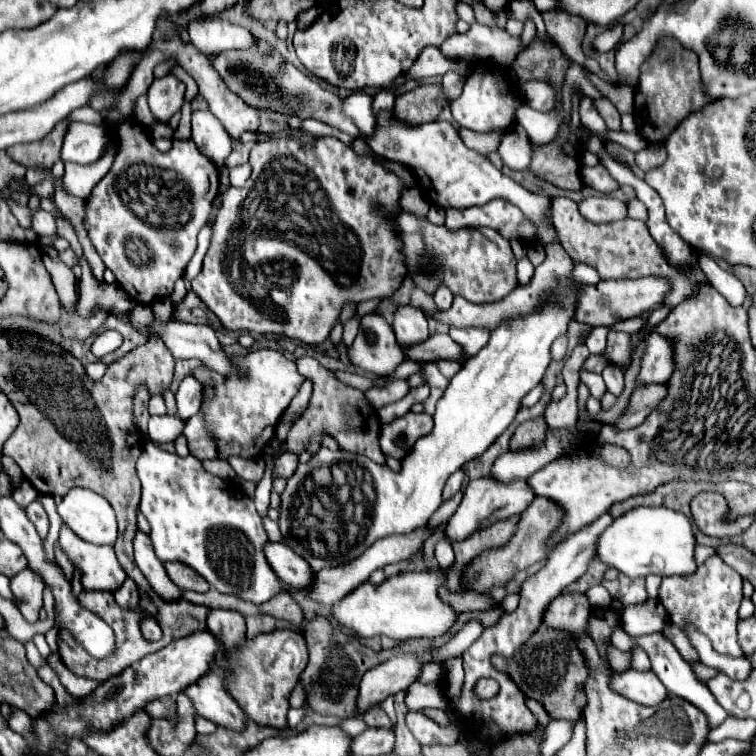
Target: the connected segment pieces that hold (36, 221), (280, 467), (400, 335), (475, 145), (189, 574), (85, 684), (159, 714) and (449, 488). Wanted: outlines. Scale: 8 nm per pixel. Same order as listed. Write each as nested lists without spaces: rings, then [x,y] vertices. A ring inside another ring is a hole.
[[[45,210],[33,212],[33,230],[39,238],[57,238],[55,218]]]
[[[283,454],[283,458],[277,458],[271,478],[273,478],[273,480],[277,480],[279,476],[285,478],[285,480],[291,478],[293,472],[295,472],[295,462],[297,462],[297,456],[295,456],[295,454]]]
[[[397,306],[393,314],[393,330],[401,346],[411,346],[411,342],[423,342],[429,336],[427,316],[415,306]]]
[[[463,128],[459,130],[459,134],[461,134],[461,140],[463,140],[469,148],[477,150],[479,154],[487,154],[487,152],[491,152],[491,150],[497,150],[499,140],[501,140],[501,134],[475,134],[475,132],[463,130]]]
[[[167,562],[165,570],[169,574],[169,578],[181,588],[181,590],[195,590],[195,592],[207,592],[209,586],[207,582],[203,582],[203,578],[199,578],[189,566],[183,566],[181,562]]]
[[[51,652],[51,654],[47,656],[47,662],[57,670],[57,674],[59,674],[59,678],[61,678],[63,686],[65,686],[75,698],[83,698],[92,695],[95,690],[101,686],[101,684],[95,682],[95,680],[81,678],[81,676],[75,676],[73,672],[69,672],[69,670],[61,664],[61,660],[57,658],[55,652]]]
[[[161,698],[161,700],[151,700],[147,702],[144,710],[152,718],[167,718],[167,710],[165,706],[175,706],[175,702],[171,698]]]
[[[457,470],[457,472],[447,480],[447,486],[443,488],[443,502],[447,502],[449,498],[453,498],[453,496],[461,490],[461,484],[463,484],[463,470]]]

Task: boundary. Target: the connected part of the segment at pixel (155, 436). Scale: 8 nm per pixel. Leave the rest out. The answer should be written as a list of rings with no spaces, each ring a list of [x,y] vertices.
[[[151,416],[149,420],[149,436],[155,442],[173,442],[183,434],[183,422],[175,416]]]

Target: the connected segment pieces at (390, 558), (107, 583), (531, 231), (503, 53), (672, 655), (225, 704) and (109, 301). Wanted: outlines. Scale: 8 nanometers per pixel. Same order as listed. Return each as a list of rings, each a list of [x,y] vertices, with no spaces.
[[[423,526],[423,528],[417,528],[413,530],[411,534],[401,534],[401,536],[387,536],[387,538],[381,538],[379,542],[371,544],[359,558],[343,564],[343,566],[335,566],[335,568],[325,568],[319,572],[319,578],[315,580],[315,590],[311,590],[311,596],[313,600],[321,602],[321,604],[335,604],[339,602],[339,598],[343,598],[343,594],[349,594],[351,590],[355,590],[361,582],[367,582],[369,576],[379,570],[379,568],[385,568],[389,564],[397,564],[397,562],[403,562],[403,560],[409,560],[411,556],[415,556],[417,552],[423,550],[423,544],[427,542],[429,536],[433,536],[435,528],[429,528],[429,526]]]
[[[67,526],[61,528],[59,544],[67,552],[73,564],[83,570],[83,588],[85,590],[117,590],[123,580],[125,572],[119,566],[113,546],[91,546],[83,542],[79,536],[71,534]]]
[[[495,198],[485,206],[473,206],[467,210],[447,210],[447,230],[461,228],[493,228],[507,240],[517,238],[525,244],[533,244],[537,228],[533,222],[511,202]]]
[[[473,24],[465,34],[451,34],[441,46],[441,52],[447,58],[459,56],[467,62],[491,60],[505,66],[511,66],[521,50],[521,38],[513,38],[507,32],[501,32],[499,28],[489,28],[481,24]]]
[[[615,626],[615,628],[613,628],[613,636],[615,636],[615,640],[611,640],[613,646],[619,648],[619,650],[623,650],[623,652],[627,652],[627,650],[631,650],[635,644],[639,644],[639,646],[649,654],[651,664],[653,664],[653,670],[655,670],[655,674],[659,676],[659,680],[665,684],[665,688],[667,688],[673,696],[679,696],[679,698],[691,702],[695,708],[699,708],[699,710],[707,716],[709,728],[717,728],[717,726],[727,718],[727,712],[723,710],[723,706],[719,706],[719,702],[715,700],[715,696],[711,694],[711,690],[709,690],[703,682],[699,682],[699,678],[697,678],[697,674],[693,672],[693,668],[681,658],[681,654],[679,654],[677,648],[671,644],[671,640],[667,640],[661,632],[649,634],[649,636],[641,636],[641,638],[635,638],[635,640],[629,640],[627,636],[621,636],[621,628]]]
[[[209,672],[207,676],[199,678],[197,684],[191,684],[187,690],[183,690],[185,696],[189,696],[195,712],[203,718],[213,720],[219,726],[225,726],[229,730],[243,730],[245,726],[245,714],[235,706],[231,696],[223,690],[221,676],[215,672]]]
[[[81,258],[81,268],[83,268],[83,276],[79,284],[79,314],[83,314],[85,318],[103,306],[129,310],[135,304],[131,298],[127,298],[127,294],[123,294],[121,286],[97,282],[91,276],[91,270],[85,258]]]

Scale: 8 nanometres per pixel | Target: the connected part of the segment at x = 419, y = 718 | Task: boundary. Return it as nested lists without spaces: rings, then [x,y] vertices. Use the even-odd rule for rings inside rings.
[[[409,712],[407,714],[407,726],[421,744],[445,744],[445,746],[451,746],[451,744],[457,742],[457,736],[459,736],[457,726],[449,724],[447,728],[441,728],[431,718],[427,718],[423,712]]]

